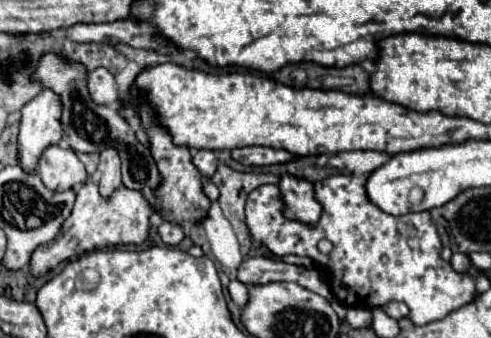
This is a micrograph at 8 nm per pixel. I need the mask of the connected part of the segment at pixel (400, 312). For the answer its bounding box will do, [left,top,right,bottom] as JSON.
[382,302,408,320]

